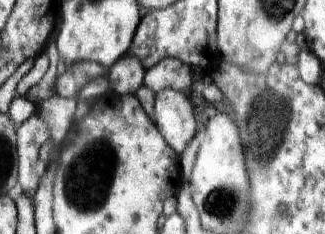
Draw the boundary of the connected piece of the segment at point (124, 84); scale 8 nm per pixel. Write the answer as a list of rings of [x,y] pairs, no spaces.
[[[134,55],[120,57],[109,69],[110,91],[121,95],[134,94],[143,85],[145,68]]]

